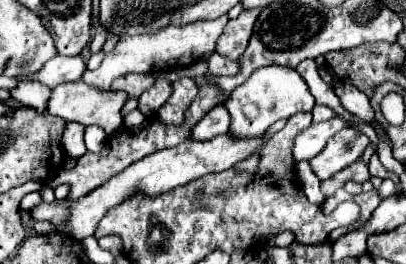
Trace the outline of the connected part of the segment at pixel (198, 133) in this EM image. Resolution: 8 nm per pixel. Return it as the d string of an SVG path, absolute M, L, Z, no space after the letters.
M217 105L217 107L213 107L213 109L197 123L197 127L193 129L193 135L191 135L191 137L193 137L195 141L207 141L207 139L211 139L211 137L215 137L215 135L227 133L227 131L229 131L229 123L231 123L229 113L225 111L223 105Z

